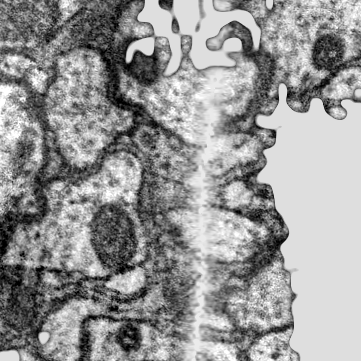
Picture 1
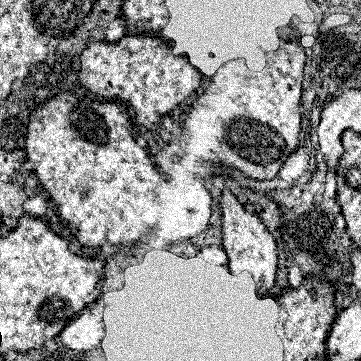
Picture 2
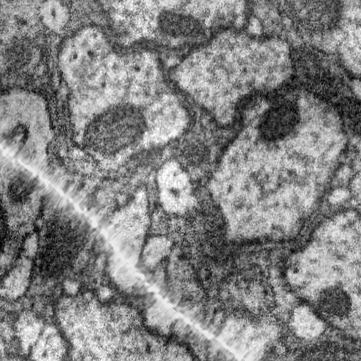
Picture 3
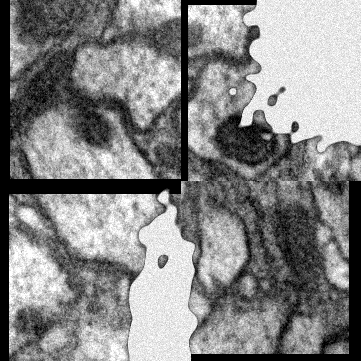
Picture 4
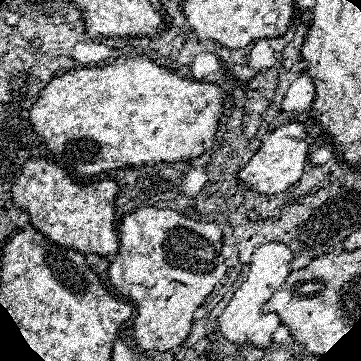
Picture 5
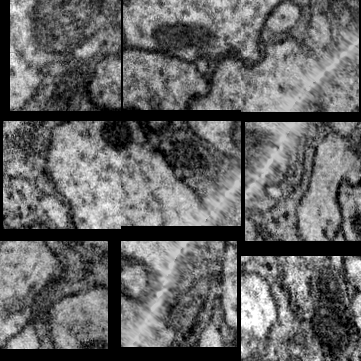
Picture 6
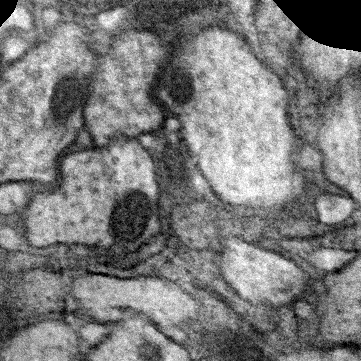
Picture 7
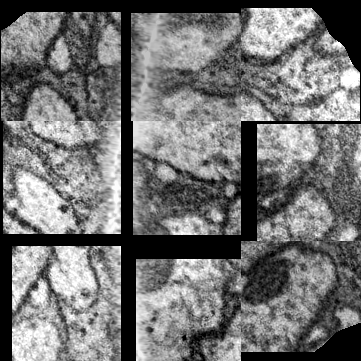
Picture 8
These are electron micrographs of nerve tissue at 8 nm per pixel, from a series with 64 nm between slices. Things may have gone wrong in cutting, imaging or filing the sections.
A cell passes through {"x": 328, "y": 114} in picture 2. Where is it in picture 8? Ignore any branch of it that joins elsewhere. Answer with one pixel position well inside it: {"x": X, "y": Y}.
{"x": 71, "y": 276}

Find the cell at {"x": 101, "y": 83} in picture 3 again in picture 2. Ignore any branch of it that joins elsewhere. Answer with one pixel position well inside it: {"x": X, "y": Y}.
{"x": 249, "y": 118}

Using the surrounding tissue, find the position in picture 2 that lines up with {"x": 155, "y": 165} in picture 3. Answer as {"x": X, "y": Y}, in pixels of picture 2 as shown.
{"x": 213, "y": 180}

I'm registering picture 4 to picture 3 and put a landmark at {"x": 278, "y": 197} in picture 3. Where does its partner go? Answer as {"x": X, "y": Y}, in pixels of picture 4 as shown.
{"x": 86, "y": 215}

